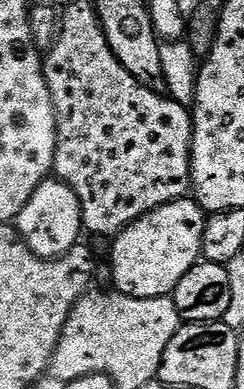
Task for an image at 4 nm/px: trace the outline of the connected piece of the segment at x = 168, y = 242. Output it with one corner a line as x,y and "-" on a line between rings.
190,196
170,201
129,223
116,233
111,245
111,277
115,280
114,288
120,293
137,299
153,299
154,297
171,297
177,283
185,279
193,266
198,265
203,251
203,228
207,222
203,209

